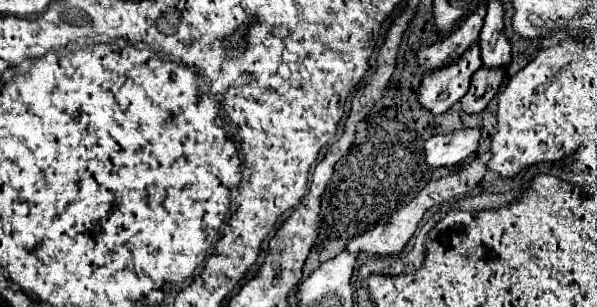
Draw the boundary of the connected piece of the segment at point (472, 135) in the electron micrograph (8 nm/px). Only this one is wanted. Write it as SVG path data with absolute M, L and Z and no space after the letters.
M462 129L454 131L452 135L436 135L428 139L424 145L428 167L432 169L454 167L476 149L478 139L480 139L478 129Z

